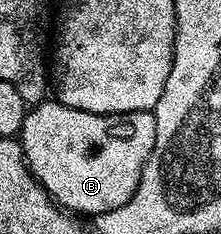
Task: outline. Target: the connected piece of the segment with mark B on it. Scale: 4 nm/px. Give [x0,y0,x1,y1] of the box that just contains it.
[18,99,156,215]

